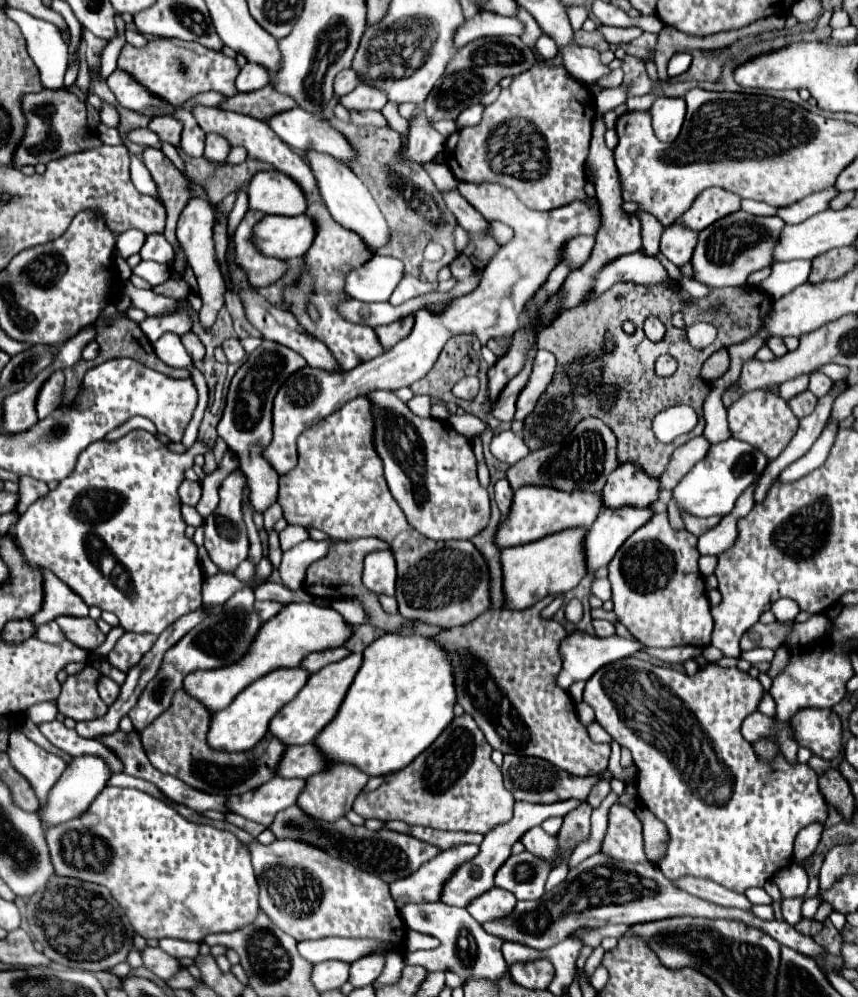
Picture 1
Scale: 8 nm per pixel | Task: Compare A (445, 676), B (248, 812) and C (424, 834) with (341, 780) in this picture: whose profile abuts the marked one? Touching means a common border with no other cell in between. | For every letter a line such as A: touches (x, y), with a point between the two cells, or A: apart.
A: touches (353, 764)
B: touches (302, 791)
C: apart

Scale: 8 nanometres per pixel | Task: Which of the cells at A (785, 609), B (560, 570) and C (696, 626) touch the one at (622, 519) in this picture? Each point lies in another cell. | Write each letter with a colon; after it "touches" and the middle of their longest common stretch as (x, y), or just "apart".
A: apart
B: touches (584, 551)
C: touches (629, 536)

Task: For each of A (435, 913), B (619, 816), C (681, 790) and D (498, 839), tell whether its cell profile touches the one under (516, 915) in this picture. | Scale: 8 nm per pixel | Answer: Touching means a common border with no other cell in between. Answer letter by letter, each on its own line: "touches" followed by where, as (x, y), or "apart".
A: touches (491, 935)
B: touches (622, 860)
C: touches (662, 872)
D: apart

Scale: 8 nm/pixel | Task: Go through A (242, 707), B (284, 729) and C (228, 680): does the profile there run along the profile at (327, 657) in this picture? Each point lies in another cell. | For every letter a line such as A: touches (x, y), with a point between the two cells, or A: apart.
A: touches (305, 668)
B: touches (330, 663)
C: touches (321, 650)

